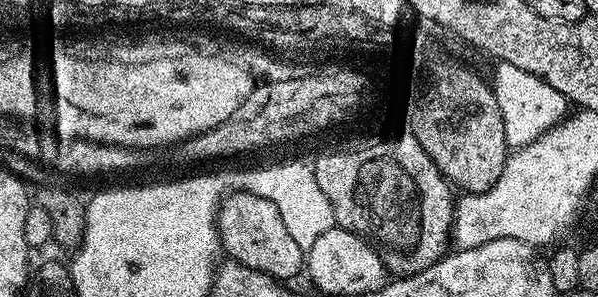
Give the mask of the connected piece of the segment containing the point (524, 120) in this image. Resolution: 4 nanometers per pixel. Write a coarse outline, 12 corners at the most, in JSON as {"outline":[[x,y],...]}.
{"outline":[[511,63],[492,86],[507,148],[528,146],[567,117],[568,100]]}

